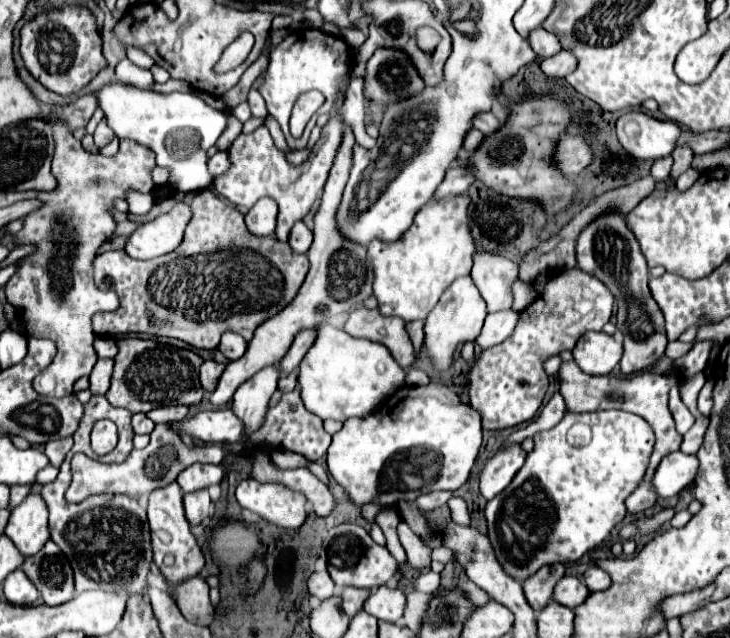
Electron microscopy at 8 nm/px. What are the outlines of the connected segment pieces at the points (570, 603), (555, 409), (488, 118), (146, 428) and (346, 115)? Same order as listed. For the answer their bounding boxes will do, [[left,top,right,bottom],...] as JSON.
[[553,576,589,608],[507,392,565,442],[475,112,503,136],[133,414,155,434],[339,77,376,149]]

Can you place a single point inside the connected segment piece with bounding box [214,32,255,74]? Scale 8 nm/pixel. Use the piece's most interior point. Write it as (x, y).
(237, 52)

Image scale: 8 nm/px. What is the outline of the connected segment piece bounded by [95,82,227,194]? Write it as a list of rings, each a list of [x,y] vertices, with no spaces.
[[[109,82],[95,92],[99,108],[105,114],[107,126],[115,130],[119,138],[135,140],[151,148],[157,154],[157,166],[171,170],[169,184],[175,192],[199,192],[213,184],[213,176],[207,172],[207,150],[227,128],[227,116],[207,106],[195,94],[159,94],[153,90],[141,90],[123,82]]]

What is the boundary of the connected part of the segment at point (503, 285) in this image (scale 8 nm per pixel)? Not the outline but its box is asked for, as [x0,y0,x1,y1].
[471,250,517,312]

